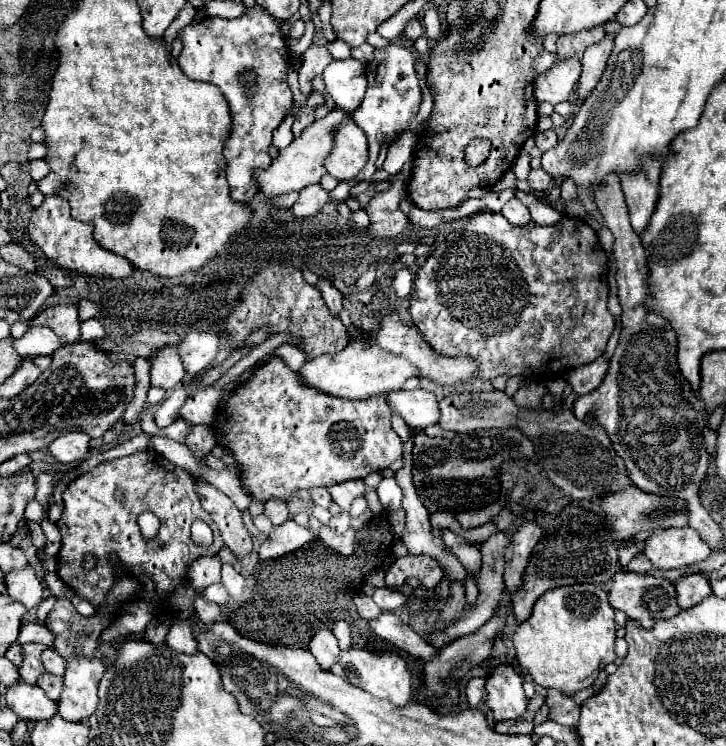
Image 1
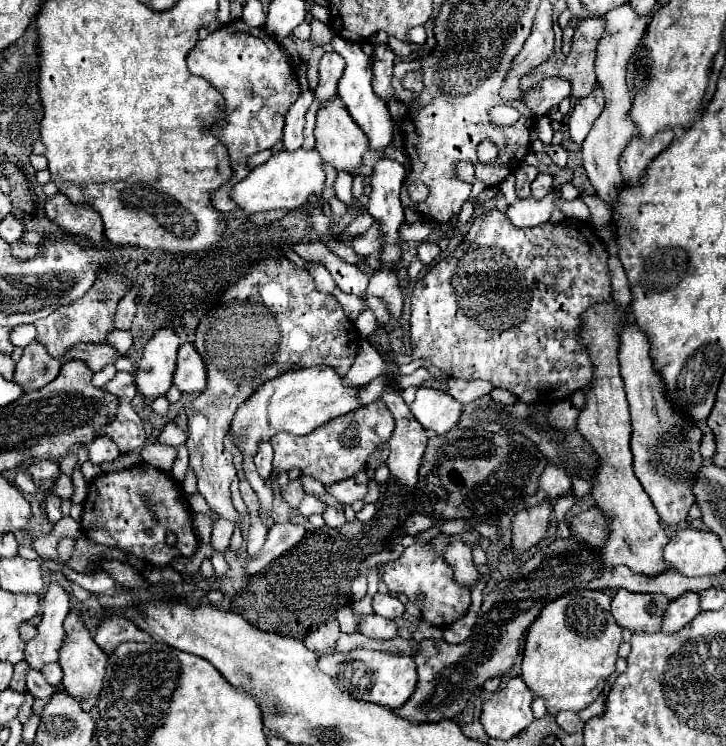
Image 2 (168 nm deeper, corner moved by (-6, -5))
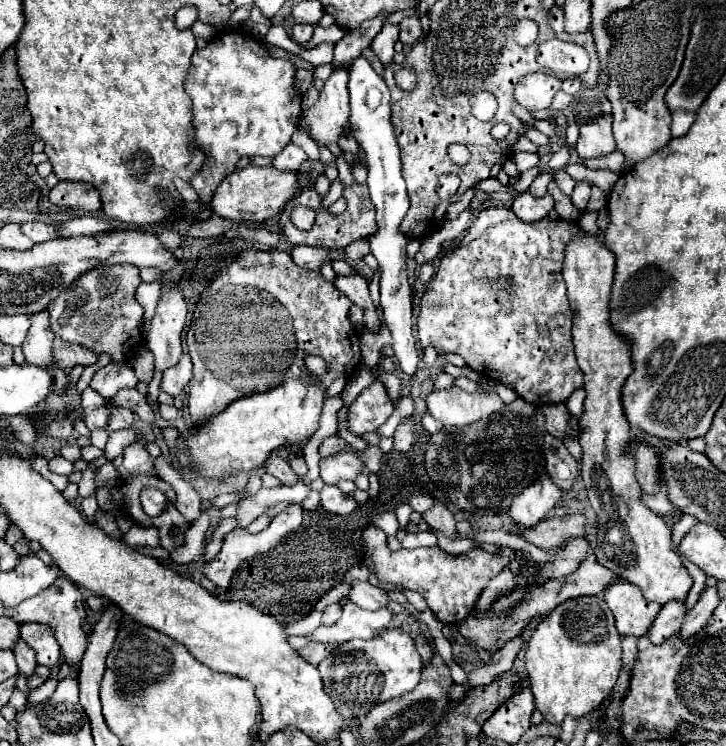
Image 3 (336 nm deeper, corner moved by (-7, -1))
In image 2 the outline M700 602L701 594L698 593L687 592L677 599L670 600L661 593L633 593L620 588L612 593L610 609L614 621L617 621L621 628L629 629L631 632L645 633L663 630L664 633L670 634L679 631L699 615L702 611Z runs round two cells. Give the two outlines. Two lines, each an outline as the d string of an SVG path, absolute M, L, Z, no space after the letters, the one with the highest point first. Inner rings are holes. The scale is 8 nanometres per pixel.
M613 591L610 603L614 621L631 632L656 633L661 630L670 599L661 593Z
M687 592L677 597L677 599L670 600L663 618L661 630L670 634L685 627L687 623L693 621L702 611L700 602L701 594L692 592Z

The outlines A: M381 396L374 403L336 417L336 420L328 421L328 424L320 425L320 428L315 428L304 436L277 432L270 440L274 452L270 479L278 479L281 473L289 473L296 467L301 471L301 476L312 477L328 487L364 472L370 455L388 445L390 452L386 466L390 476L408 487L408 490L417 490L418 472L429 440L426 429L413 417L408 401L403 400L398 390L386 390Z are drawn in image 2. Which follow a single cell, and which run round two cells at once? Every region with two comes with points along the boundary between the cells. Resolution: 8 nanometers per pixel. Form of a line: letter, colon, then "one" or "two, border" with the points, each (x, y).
A: two, border (381, 398), (394, 420), (394, 428), (388, 444)

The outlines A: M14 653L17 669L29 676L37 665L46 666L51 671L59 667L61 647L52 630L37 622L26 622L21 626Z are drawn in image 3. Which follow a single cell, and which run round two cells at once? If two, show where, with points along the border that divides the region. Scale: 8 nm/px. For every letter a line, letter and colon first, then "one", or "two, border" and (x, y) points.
A: two, border (20, 635), (34, 652), (37, 664)

